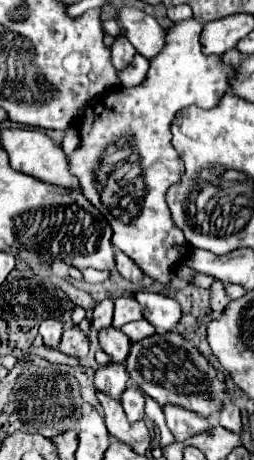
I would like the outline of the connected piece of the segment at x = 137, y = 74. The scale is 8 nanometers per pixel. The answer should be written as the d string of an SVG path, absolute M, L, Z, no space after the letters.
M135 54L135 60L123 72L117 72L117 76L123 86L135 86L143 82L147 70L149 70L149 60L145 56Z

